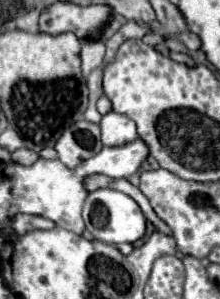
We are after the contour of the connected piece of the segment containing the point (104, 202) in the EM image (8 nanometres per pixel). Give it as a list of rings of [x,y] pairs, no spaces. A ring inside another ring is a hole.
[[[97,189],[91,191],[83,205],[83,221],[85,227],[93,233],[95,239],[111,245],[119,243],[135,243],[145,235],[145,215],[141,213],[139,205],[121,191],[115,189]]]

